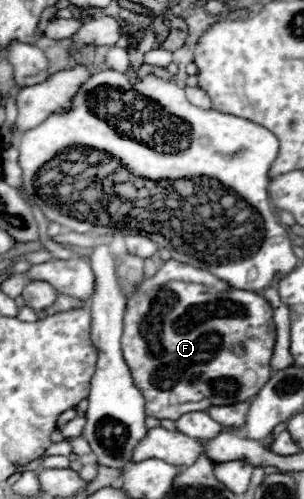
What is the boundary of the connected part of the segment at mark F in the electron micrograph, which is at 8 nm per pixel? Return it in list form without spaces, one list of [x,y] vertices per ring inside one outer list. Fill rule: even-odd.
[[[162,275],[146,279],[140,285],[140,289],[132,297],[128,297],[126,315],[124,315],[124,335],[122,335],[122,353],[124,353],[124,359],[130,367],[130,371],[132,371],[136,387],[142,391],[142,395],[146,399],[146,415],[156,417],[156,419],[168,419],[168,411],[166,411],[168,405],[198,401],[198,399],[204,399],[204,397],[210,397],[214,405],[232,405],[232,403],[240,403],[240,401],[250,401],[272,375],[270,357],[272,357],[276,333],[270,325],[270,313],[272,313],[270,303],[264,297],[260,297],[254,291],[232,289],[222,281],[218,281],[216,287],[206,287],[202,283],[190,283],[190,281],[166,281],[166,283],[162,283]]]

